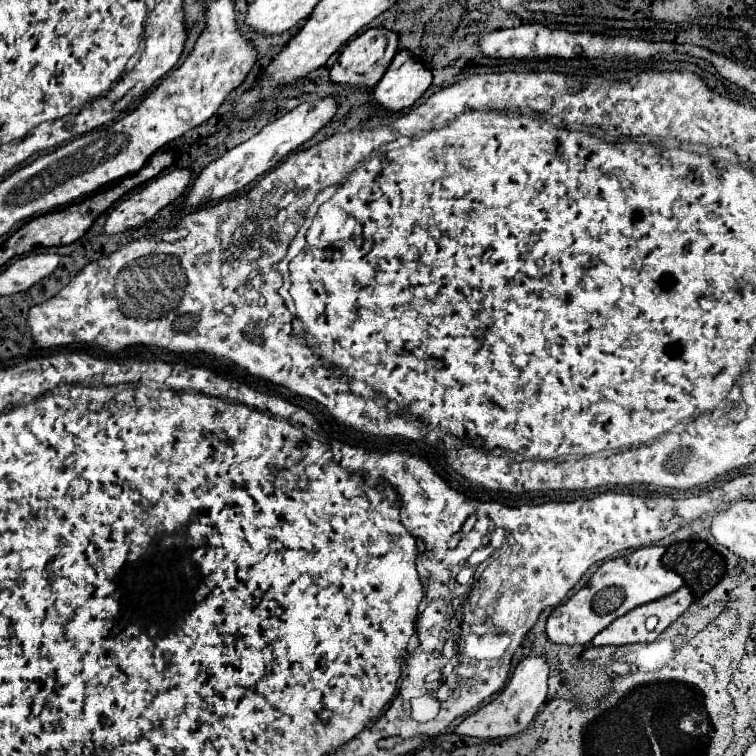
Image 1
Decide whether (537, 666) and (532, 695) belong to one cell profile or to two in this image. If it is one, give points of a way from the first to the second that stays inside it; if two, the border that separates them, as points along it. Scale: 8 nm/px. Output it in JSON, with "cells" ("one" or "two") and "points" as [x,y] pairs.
{"cells":"one","points":[[528,681]]}

